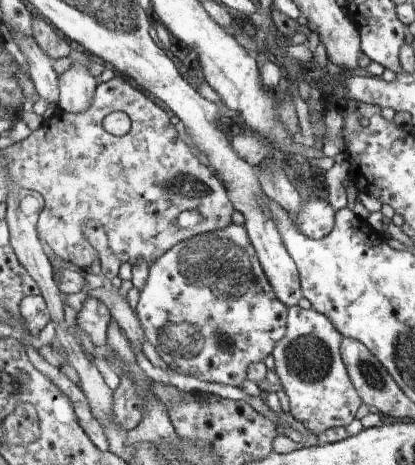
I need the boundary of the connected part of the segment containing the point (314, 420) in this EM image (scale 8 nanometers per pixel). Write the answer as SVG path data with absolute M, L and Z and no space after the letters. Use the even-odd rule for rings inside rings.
M294 305L289 310L287 332L271 352L275 358L278 382L283 386L282 397L289 402L289 413L316 435L335 426L347 427L356 418L356 410L362 406L341 357L343 338L326 315Z

